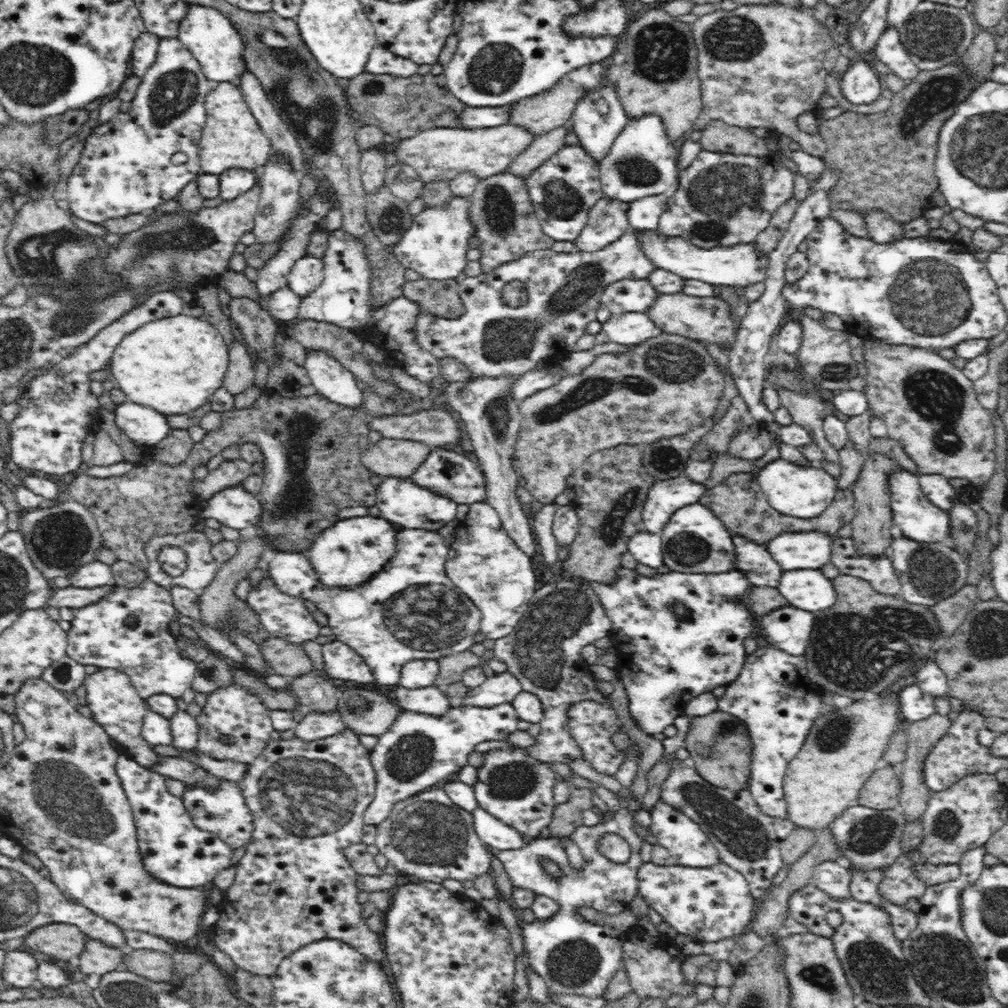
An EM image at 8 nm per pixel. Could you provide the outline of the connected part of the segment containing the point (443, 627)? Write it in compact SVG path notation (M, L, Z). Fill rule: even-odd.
M402 529L398 532L398 538L396 556L380 574L376 574L376 578L372 578L372 582L364 582L360 590L324 590L324 586L316 582L316 574L312 574L312 564L306 553L278 550L268 557L269 577L277 589L289 597L314 602L317 609L328 617L332 634L354 652L358 652L372 670L377 684L382 686L398 685L400 670L412 661L432 659L437 662L450 654L469 650L475 644L473 638L481 625L478 607L458 591L445 572L449 547L444 543L443 536L423 529Z

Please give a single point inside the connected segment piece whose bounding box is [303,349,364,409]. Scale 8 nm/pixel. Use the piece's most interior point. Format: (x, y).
(332, 380)

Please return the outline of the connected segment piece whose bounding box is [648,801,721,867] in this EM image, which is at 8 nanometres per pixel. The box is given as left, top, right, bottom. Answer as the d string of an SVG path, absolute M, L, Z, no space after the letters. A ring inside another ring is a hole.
M658 801L656 808L651 812L651 824L648 829L656 836L657 844L669 850L676 864L704 867L721 862L719 852L702 827L672 805Z

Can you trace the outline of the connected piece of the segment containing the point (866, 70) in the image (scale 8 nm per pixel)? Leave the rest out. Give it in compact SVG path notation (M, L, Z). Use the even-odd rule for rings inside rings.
M865 60L855 63L840 78L842 94L847 101L855 105L873 103L883 90L876 72Z

